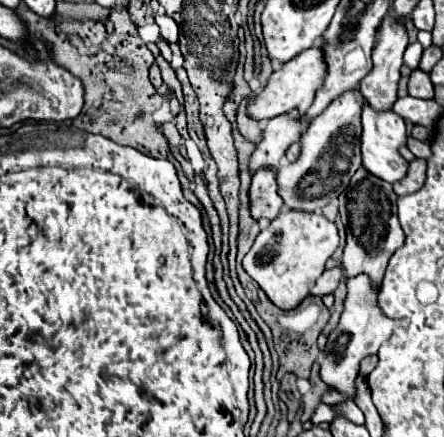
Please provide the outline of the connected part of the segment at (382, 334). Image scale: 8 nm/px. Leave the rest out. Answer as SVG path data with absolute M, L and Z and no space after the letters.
M359 274L355 278L347 278L347 298L345 298L345 310L341 314L339 326L329 334L325 358L321 362L321 378L325 384L335 388L337 392L347 394L349 398L355 394L355 376L359 372L359 362L369 356L377 354L379 346L391 336L393 322L387 318L377 302L377 286L371 286L371 278L367 274Z

